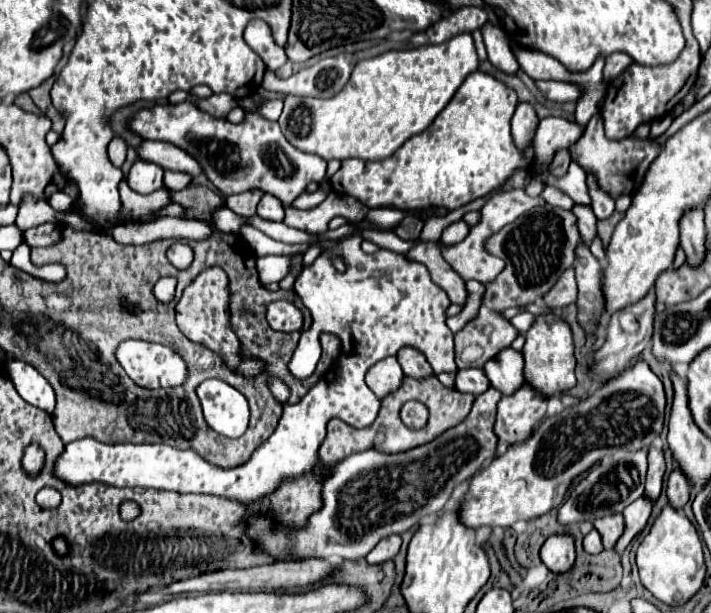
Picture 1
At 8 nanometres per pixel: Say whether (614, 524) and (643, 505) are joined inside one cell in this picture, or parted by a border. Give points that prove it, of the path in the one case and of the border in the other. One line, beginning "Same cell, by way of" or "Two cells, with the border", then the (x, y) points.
Two cells, with the border (614, 550), (616, 543), (620, 540), (620, 537), (622, 537), (625, 529), (625, 521), (623, 514)

